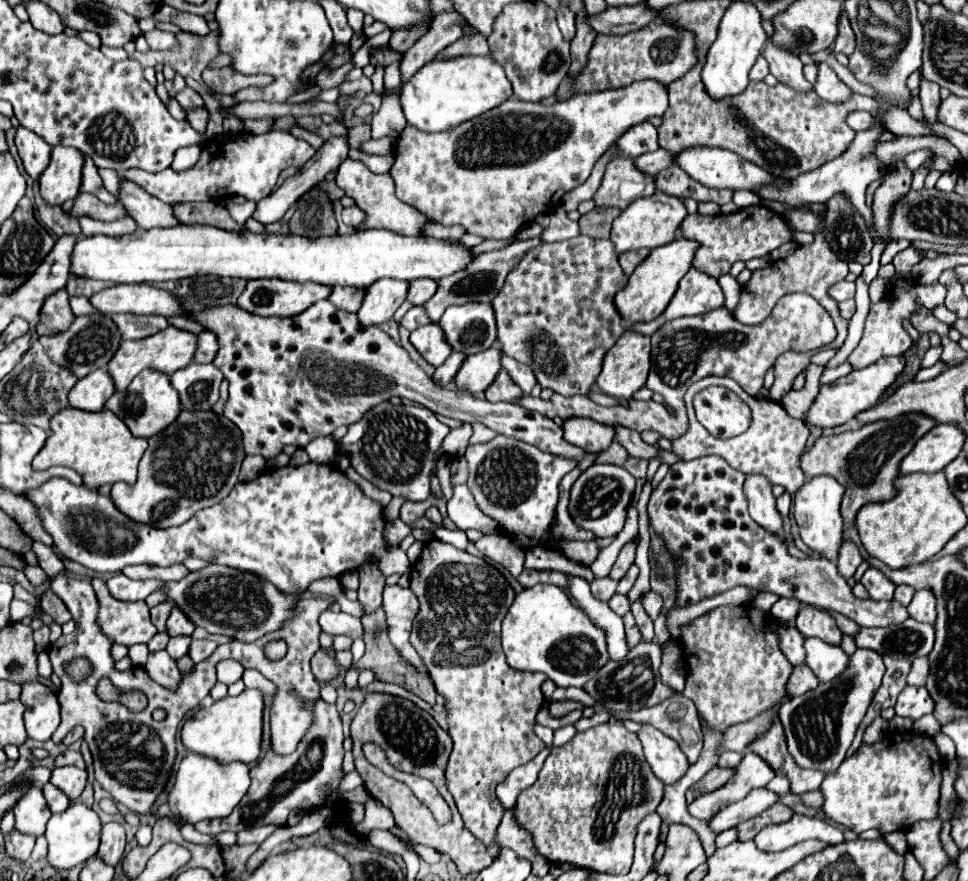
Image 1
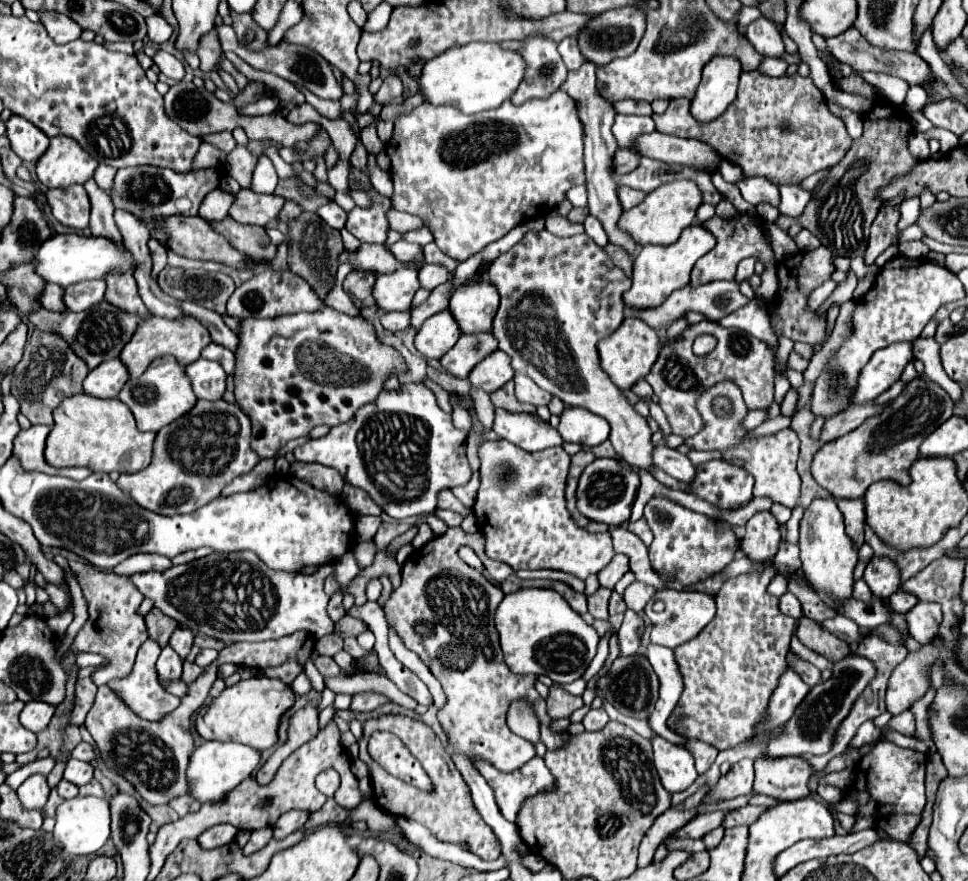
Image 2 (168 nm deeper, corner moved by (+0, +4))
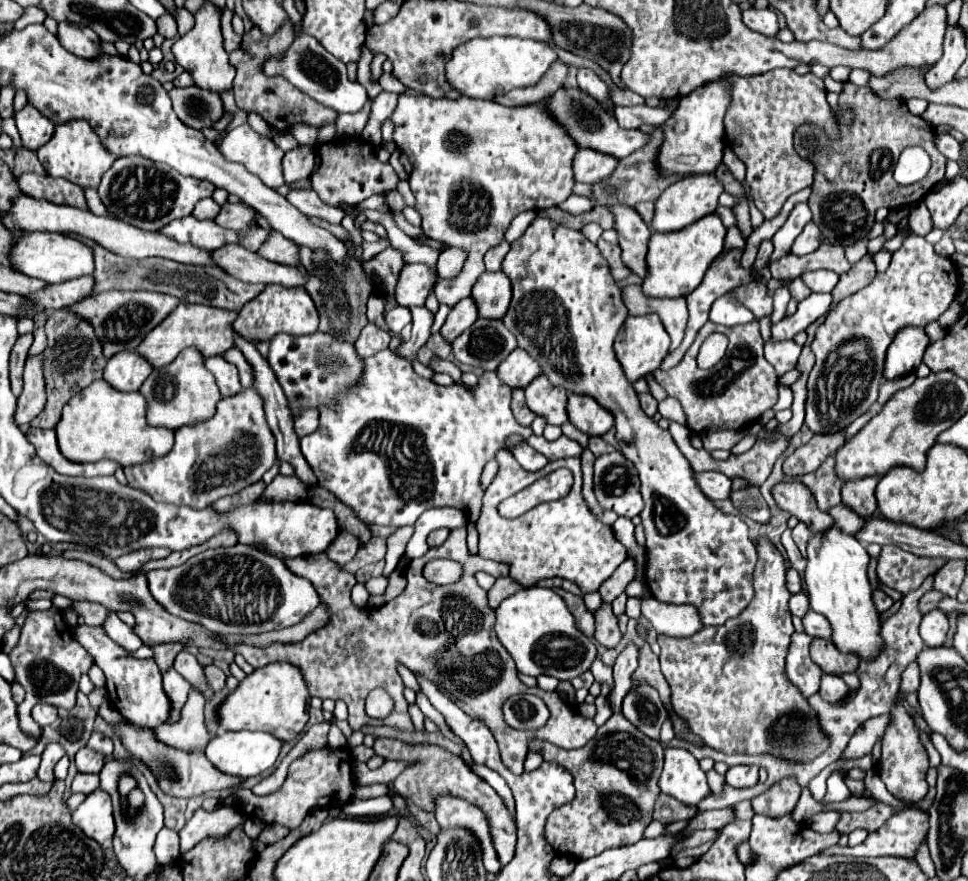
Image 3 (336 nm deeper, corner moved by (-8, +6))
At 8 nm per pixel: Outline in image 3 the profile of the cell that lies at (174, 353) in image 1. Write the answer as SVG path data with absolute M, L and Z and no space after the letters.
M180 304L162 324L158 324L138 346L138 352L152 362L154 368L168 366L174 362L174 358L188 346L196 346L204 358L210 356L222 356L226 350L234 346L234 318L238 314L222 308L212 306L200 306L200 304Z

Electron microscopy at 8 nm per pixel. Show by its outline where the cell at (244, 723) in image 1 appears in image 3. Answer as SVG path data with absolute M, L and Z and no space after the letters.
M274 662L248 674L238 688L226 698L220 708L220 724L228 730L260 730L274 734L280 740L296 738L308 722L310 694L306 690L306 680L298 666L290 662Z

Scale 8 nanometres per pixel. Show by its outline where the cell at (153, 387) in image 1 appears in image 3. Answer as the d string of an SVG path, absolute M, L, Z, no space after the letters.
M194 346L182 350L172 364L156 368L144 380L140 392L148 400L148 422L152 426L168 426L172 430L210 420L216 412L218 400L222 398L214 376L204 366L204 356Z

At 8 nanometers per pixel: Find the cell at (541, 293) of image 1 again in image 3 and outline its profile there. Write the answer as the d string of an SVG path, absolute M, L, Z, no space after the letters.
M536 216L524 234L510 244L510 252L502 262L502 272L510 278L514 292L502 322L518 338L518 346L540 364L542 374L546 374L552 384L562 386L568 392L588 394L614 414L616 438L622 454L636 466L640 474L644 502L652 502L640 512L646 534L644 582L650 594L658 598L658 602L698 606L698 614L702 614L702 626L722 626L726 620L736 618L736 614L740 614L754 598L752 574L758 562L756 546L750 542L748 526L740 516L724 514L702 494L694 478L694 470L674 444L670 432L662 430L642 412L638 394L634 392L632 384L626 382L612 344L628 316L628 310L622 304L620 288L610 276L608 264L598 246L578 230Z

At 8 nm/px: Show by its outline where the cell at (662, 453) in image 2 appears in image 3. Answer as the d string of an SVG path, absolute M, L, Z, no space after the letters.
M702 472L696 474L696 482L702 492L712 500L726 500L732 492L732 480L720 472Z

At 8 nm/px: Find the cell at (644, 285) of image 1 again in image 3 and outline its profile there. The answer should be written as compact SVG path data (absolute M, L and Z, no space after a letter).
M714 212L710 218L702 218L702 222L694 222L694 226L686 226L686 230L678 230L678 234L652 234L648 244L648 276L644 278L642 290L654 298L678 298L688 296L704 278L704 272L714 262L714 258L724 248L726 228L720 216Z

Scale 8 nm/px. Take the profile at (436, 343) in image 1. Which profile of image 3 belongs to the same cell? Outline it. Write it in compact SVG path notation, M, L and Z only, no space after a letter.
M464 298L462 302L458 302L454 306L454 310L450 310L440 334L446 342L456 340L470 324L474 324L474 320L478 320L478 308L474 306L472 298Z

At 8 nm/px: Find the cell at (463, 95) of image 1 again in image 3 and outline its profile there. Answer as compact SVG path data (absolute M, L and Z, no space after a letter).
M476 38L454 50L452 60L446 64L446 78L454 86L454 90L462 92L470 98L492 100L498 94L506 94L514 88L526 88L540 82L540 78L548 72L548 68L558 60L554 48L546 42L538 40L522 40L522 38Z

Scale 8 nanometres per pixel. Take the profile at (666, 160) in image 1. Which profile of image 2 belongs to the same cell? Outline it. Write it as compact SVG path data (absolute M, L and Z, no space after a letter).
M624 148L624 150L618 150L614 154L614 172L616 174L626 174L626 172L632 172L636 166L638 166L638 160L642 156L638 152L634 152L634 148Z

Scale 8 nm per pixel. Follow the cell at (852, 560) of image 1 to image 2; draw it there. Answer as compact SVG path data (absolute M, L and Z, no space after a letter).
M860 498L838 500L838 508L844 514L846 534L850 536L854 548L860 548L864 544L864 502Z

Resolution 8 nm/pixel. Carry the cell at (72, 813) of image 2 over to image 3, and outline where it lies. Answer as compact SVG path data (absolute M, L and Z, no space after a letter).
M102 788L88 794L88 798L72 814L72 820L78 828L84 830L86 836L96 840L98 844L110 842L114 836L114 818L112 818L110 794L106 794Z

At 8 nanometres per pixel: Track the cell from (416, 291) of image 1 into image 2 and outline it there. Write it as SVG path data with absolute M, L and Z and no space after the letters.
M424 264L420 270L418 270L418 280L420 280L420 288L426 288L426 290L434 290L436 286L444 284L448 280L448 272L446 268L442 266L436 266L436 264Z

